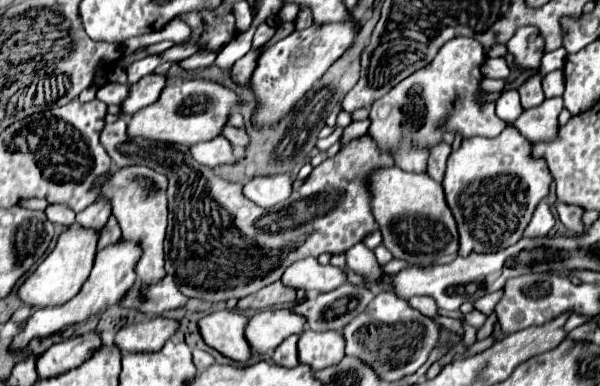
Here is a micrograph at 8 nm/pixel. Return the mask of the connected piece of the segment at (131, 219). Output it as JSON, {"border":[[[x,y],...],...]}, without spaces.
{"border":[[[111,166],[111,172],[105,176],[101,174],[95,180],[95,186],[101,190],[99,198],[111,204],[113,216],[117,218],[123,240],[133,240],[141,246],[143,254],[135,266],[137,280],[141,280],[141,286],[153,286],[163,280],[167,274],[163,268],[163,240],[165,240],[165,226],[167,226],[167,178],[147,166],[125,166],[117,168]]]}

